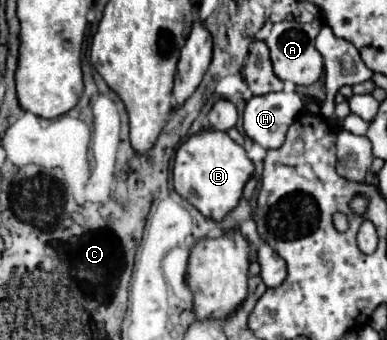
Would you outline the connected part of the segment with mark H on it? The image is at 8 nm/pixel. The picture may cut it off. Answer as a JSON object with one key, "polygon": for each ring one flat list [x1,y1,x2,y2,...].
{"polygon":[[279,91,255,95,247,101,243,113,245,133,265,149,277,149,285,141,285,133,305,103,297,91]]}

